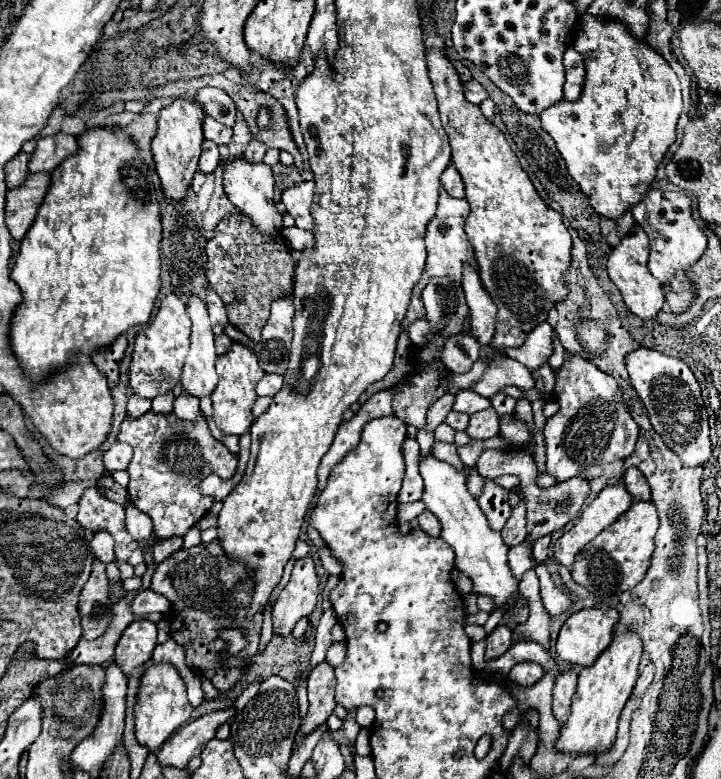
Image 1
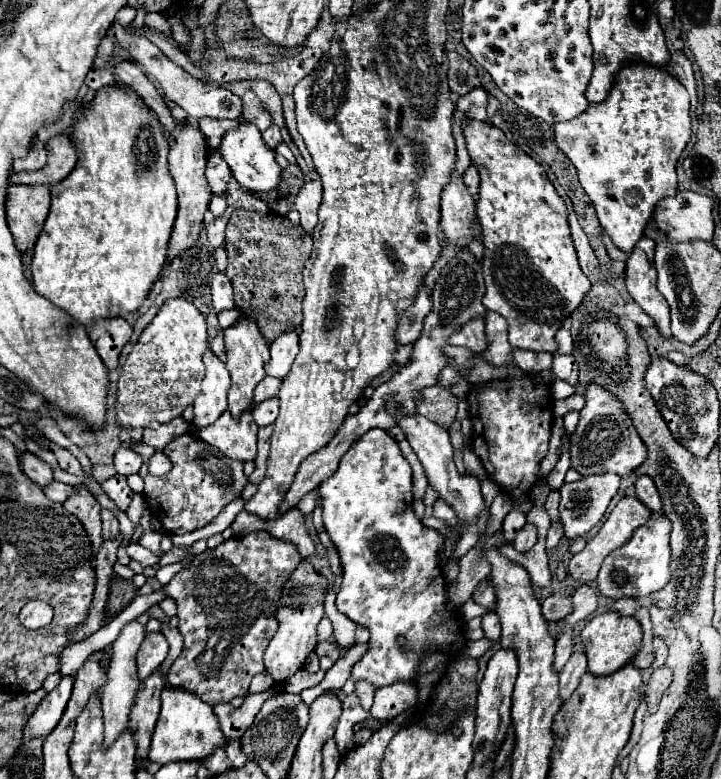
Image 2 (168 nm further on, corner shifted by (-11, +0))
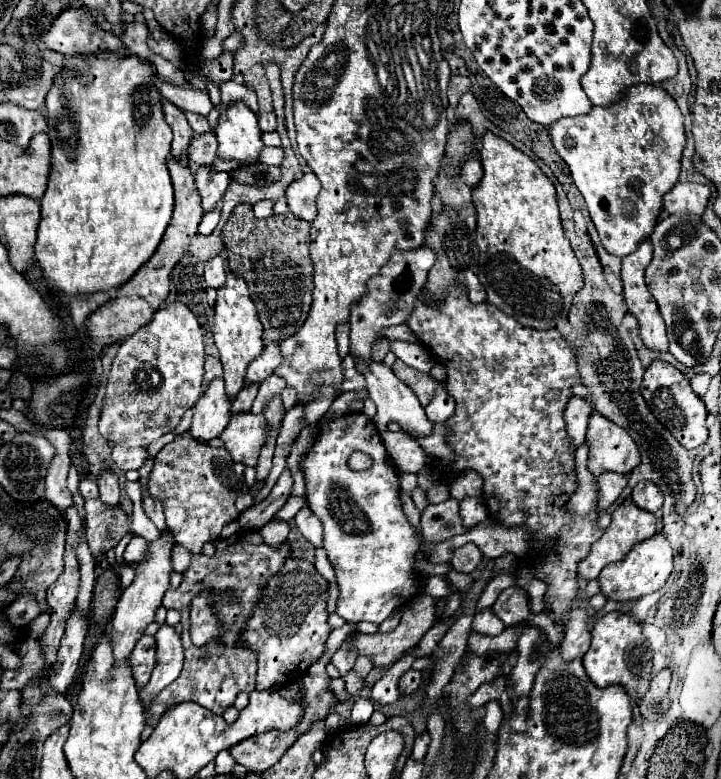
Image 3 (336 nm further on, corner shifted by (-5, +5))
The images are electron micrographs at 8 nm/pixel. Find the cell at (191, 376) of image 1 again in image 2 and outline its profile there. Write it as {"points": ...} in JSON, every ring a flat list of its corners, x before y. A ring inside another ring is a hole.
{"points":[[209,346,203,354,203,364,205,364,205,378,201,384,201,392,193,404,195,406,193,422,197,426,213,424,227,410,227,390,231,384,231,376,223,360,219,360]]}

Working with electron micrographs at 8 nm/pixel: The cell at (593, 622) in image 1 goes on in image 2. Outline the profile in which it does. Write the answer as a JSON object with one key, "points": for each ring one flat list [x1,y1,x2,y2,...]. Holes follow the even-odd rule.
{"points":[[605,612,589,620,589,624,581,630,581,642,589,658,589,672,597,676,607,676,625,666,627,662,631,662,641,646,641,636,643,632,639,622,631,616,621,616,619,612]]}

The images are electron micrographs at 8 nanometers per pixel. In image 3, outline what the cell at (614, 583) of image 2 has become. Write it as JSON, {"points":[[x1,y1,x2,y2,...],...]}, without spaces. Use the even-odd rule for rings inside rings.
{"points":[[657,533,655,537,641,541,639,545,635,545,629,555,613,565,607,565,601,575,599,575,599,583,601,583,601,593,613,601,631,601,631,599,639,599,643,595,649,595,653,591,659,591,667,577,673,571,673,557,671,557,671,547,669,541,665,539,663,533]]}

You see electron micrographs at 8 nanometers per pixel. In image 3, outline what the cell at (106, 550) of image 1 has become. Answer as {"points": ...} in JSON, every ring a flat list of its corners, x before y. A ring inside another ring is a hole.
{"points":[[111,467,105,469,105,471,99,475,97,483,99,483,99,493,101,493,99,499,101,499,103,503,107,503,107,505,117,505,117,503,119,503,119,493,121,493,121,489,119,489,119,483,117,483,117,475,111,471]]}

